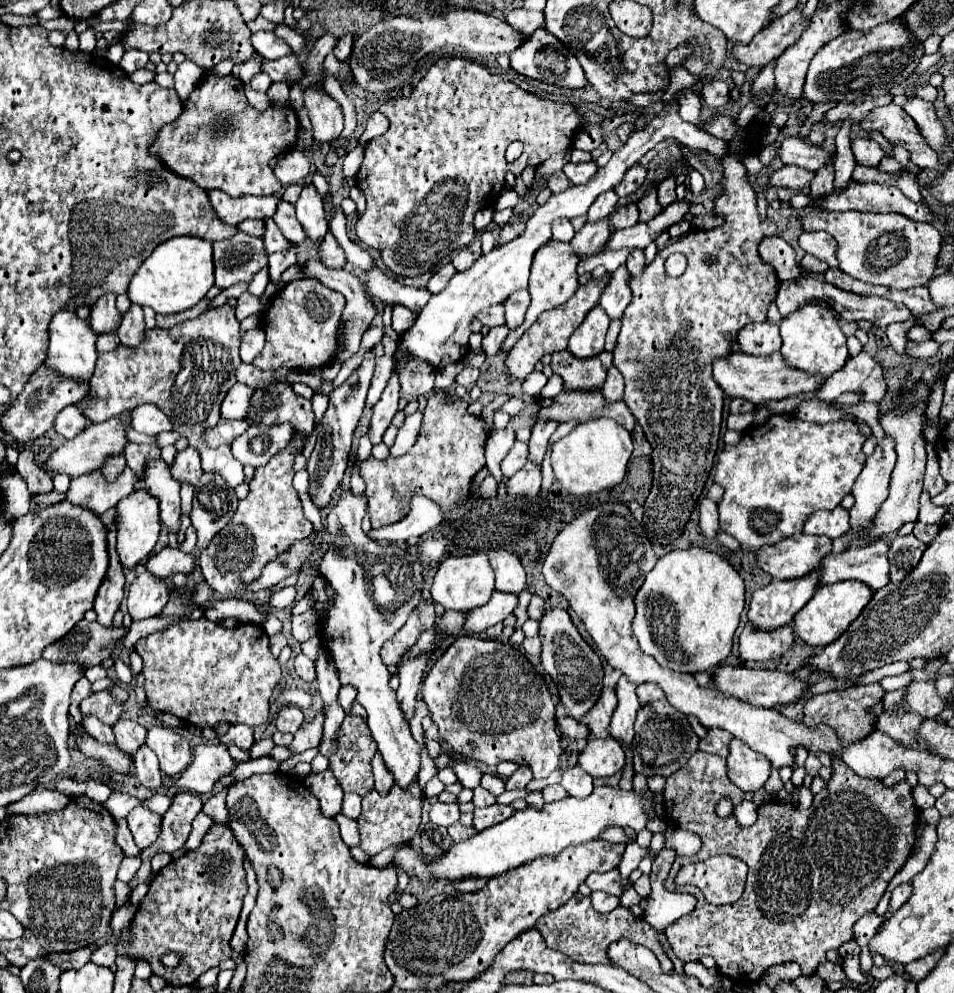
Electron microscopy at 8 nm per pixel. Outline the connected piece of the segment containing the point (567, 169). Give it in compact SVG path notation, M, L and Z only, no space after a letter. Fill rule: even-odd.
M568 162L564 166L564 174L568 176L568 180L572 184L584 184L584 182L588 182L592 178L592 174L596 174L596 170L598 168L596 168L594 162L588 162L588 164L572 164L572 162Z

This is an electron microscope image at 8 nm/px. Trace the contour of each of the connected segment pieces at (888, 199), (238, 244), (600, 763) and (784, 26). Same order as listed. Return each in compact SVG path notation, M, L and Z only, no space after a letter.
M850 182L844 192L834 192L824 202L814 202L816 206L824 206L826 210L846 212L896 212L914 222L934 222L936 214L924 202L912 202L898 188L882 186L882 184L858 184Z
M238 232L230 240L214 242L214 284L226 290L234 284L250 284L254 274L268 264L268 252L260 238Z
M612 738L588 740L578 756L578 764L592 778L610 778L622 770L626 756L622 746Z
M794 8L784 18L780 18L780 22L772 22L772 26L760 30L752 38L752 42L734 44L732 56L746 66L762 68L778 58L788 46L792 46L800 38L808 22L810 18L802 18L802 10Z

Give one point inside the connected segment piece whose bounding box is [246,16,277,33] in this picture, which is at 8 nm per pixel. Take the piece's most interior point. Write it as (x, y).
(259, 23)

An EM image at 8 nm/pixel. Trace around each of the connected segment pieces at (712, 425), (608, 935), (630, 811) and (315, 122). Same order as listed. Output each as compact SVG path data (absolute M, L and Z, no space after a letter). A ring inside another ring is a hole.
M732 154L722 156L720 172L724 178L724 194L716 200L714 214L724 220L722 226L710 230L690 230L660 250L654 262L648 264L640 276L630 276L628 286L632 290L632 302L622 316L622 330L614 350L614 366L622 372L626 382L622 400L642 426L646 440L652 446L654 482L644 504L642 526L656 548L666 548L672 540L678 538L678 532L682 532L684 524L690 520L690 514L714 464L724 392L712 378L712 362L716 358L728 356L732 340L736 340L736 334L746 324L766 320L768 304L776 298L778 292L778 276L774 268L758 256L760 242L764 238L778 236L778 226L770 218L760 216L756 208L756 192L748 180L742 160L734 158ZM674 252L682 252L688 258L688 268L678 278L668 276L664 270L664 260Z
M576 892L564 906L544 914L536 926L536 930L540 930L544 942L548 948L556 948L560 950L562 954L570 956L572 960L578 960L578 962L586 962L586 964L610 964L608 962L608 956L604 954L604 950L608 950L608 946L620 938L632 938L632 942L636 944L642 944L642 946L648 946L660 960L662 964L662 970L668 972L670 970L670 960L664 952L660 952L660 944L658 944L658 938L656 938L656 932L654 928L640 920L640 918L634 918L632 912L628 908L622 908L618 906L616 910L612 910L610 914L596 914L592 910L592 904L590 904L590 898L582 896L580 892Z
M596 786L588 798L568 796L560 802L546 804L540 812L536 812L534 808L514 812L512 818L508 818L508 822L500 822L500 826L492 826L476 834L468 842L454 844L452 850L448 850L448 854L442 854L438 860L424 862L418 852L414 852L410 846L404 846L396 852L392 864L402 866L410 876L416 874L422 882L426 882L432 876L448 882L468 876L490 878L514 870L516 866L522 866L524 862L530 862L542 854L556 856L566 846L596 840L598 834L604 832L608 826L630 826L636 834L644 829L646 812L642 810L642 800L634 790L624 792L614 786Z
M308 88L304 92L304 106L308 108L308 116L314 128L314 140L332 142L340 136L344 118L340 104L330 94L326 94L322 88Z

